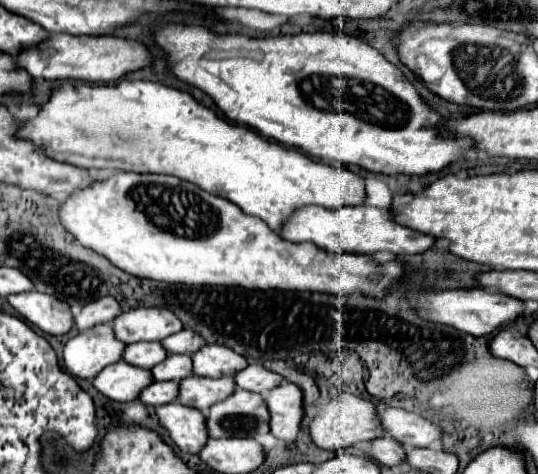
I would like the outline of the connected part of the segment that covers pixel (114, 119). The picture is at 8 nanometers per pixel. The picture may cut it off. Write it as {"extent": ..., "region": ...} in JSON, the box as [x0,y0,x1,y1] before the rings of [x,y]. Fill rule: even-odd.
{"extent":[18,81,366,233],"region":[[[120,81],[116,85],[64,83],[56,87],[50,101],[40,107],[38,123],[20,121],[18,135],[34,141],[52,159],[66,161],[84,169],[174,175],[198,185],[216,197],[228,199],[248,215],[260,217],[276,233],[280,233],[286,219],[298,207],[346,207],[362,205],[366,199],[364,179],[346,167],[338,169],[320,161],[312,161],[308,155],[296,149],[286,149],[280,143],[268,143],[268,139],[260,137],[252,129],[238,127],[220,119],[212,109],[200,105],[192,95],[152,81]]]}

